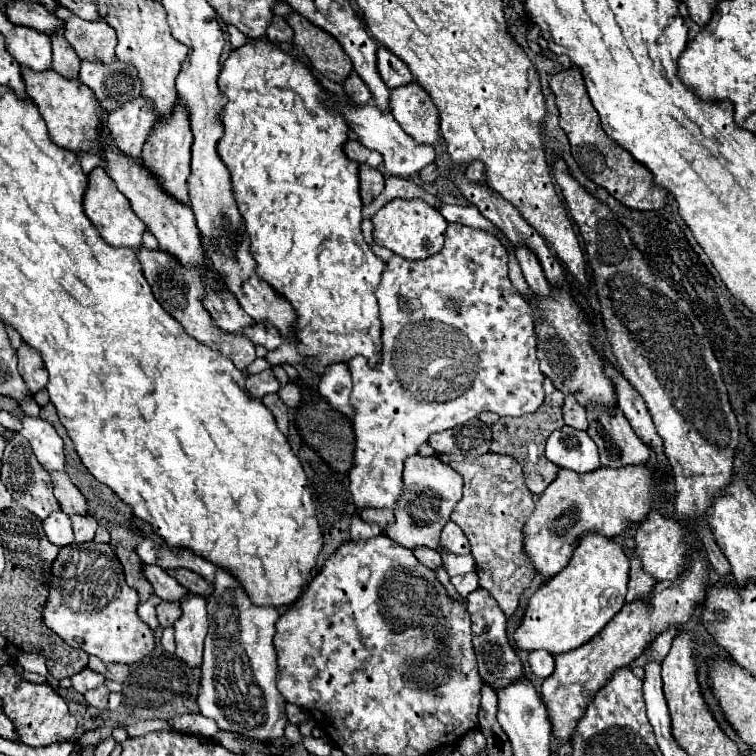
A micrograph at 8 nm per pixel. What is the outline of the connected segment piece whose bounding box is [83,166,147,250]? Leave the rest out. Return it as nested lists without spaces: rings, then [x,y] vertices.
[[[97,168],[89,174],[89,188],[85,192],[85,214],[95,224],[103,240],[107,240],[111,246],[127,246],[127,248],[141,248],[143,234],[147,232],[147,226],[135,216],[135,212],[129,206],[129,200],[115,188],[113,180],[109,178],[105,168]]]

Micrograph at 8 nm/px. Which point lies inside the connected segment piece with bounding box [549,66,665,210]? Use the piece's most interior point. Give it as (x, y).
(602, 159)

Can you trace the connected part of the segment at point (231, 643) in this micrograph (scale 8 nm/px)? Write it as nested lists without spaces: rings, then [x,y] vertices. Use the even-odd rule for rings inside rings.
[[[217,568],[215,594],[207,600],[209,632],[205,638],[203,678],[199,710],[213,718],[221,730],[245,734],[255,740],[275,740],[283,736],[287,722],[285,698],[275,688],[277,658],[273,634],[279,612],[275,606],[257,606],[249,600],[241,582],[225,568]]]

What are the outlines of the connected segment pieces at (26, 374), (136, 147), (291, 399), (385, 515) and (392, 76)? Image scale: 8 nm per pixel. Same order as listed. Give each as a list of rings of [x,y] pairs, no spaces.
[[[25,342],[21,344],[21,348],[17,350],[17,354],[19,354],[19,372],[21,372],[23,380],[27,382],[27,388],[33,394],[39,392],[47,384],[47,370],[45,370],[41,354],[37,354]]]
[[[135,98],[111,112],[107,118],[109,134],[115,146],[129,158],[139,160],[141,148],[151,136],[151,128],[155,126],[155,116],[147,106],[143,106],[143,98]]]
[[[289,382],[287,386],[283,386],[283,388],[279,390],[279,396],[281,396],[281,400],[283,400],[289,408],[301,404],[301,388],[295,386],[293,382]]]
[[[363,510],[361,518],[363,518],[365,522],[375,522],[375,524],[379,524],[383,530],[395,520],[395,516],[393,516],[391,510]]]
[[[383,46],[377,50],[377,68],[379,68],[379,74],[381,74],[383,82],[389,88],[407,86],[407,84],[413,82],[413,74],[409,72],[407,64]]]

